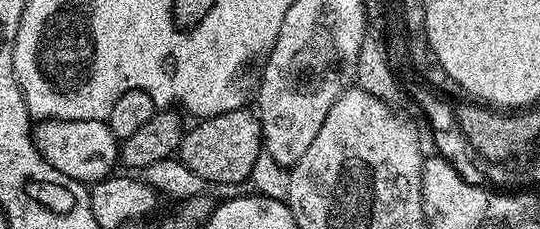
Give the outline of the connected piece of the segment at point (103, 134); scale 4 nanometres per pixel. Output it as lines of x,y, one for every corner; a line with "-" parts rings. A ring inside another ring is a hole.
48,118
39,121
33,127
34,143
40,152
40,156
48,163
52,164
52,168
56,168
56,172
60,172
64,176
68,176
77,182
85,182
93,184
102,181
103,178
111,177
110,170
120,158
120,142
115,138
114,133
110,130
103,120
56,120

